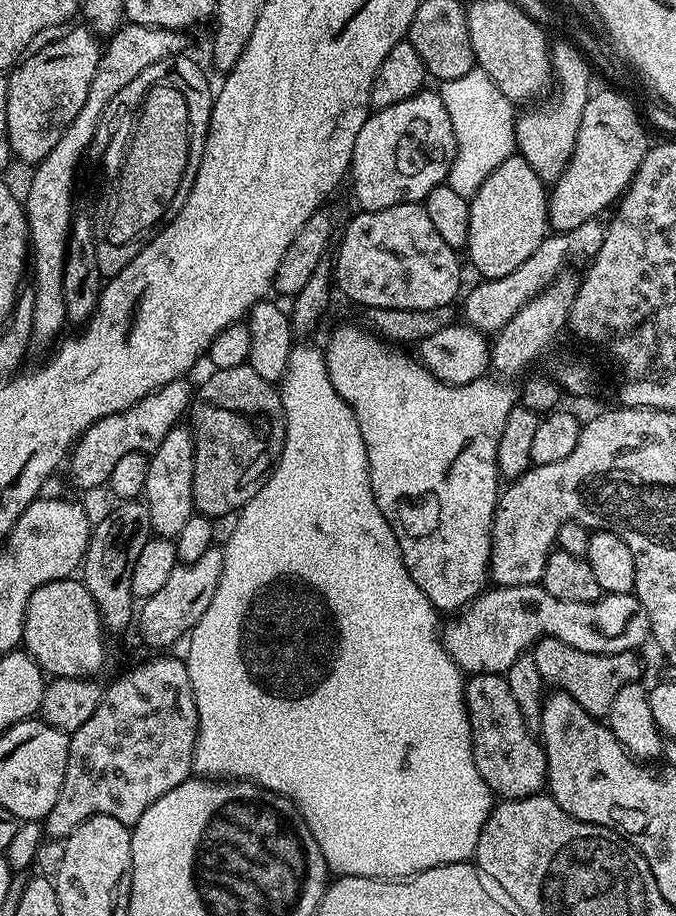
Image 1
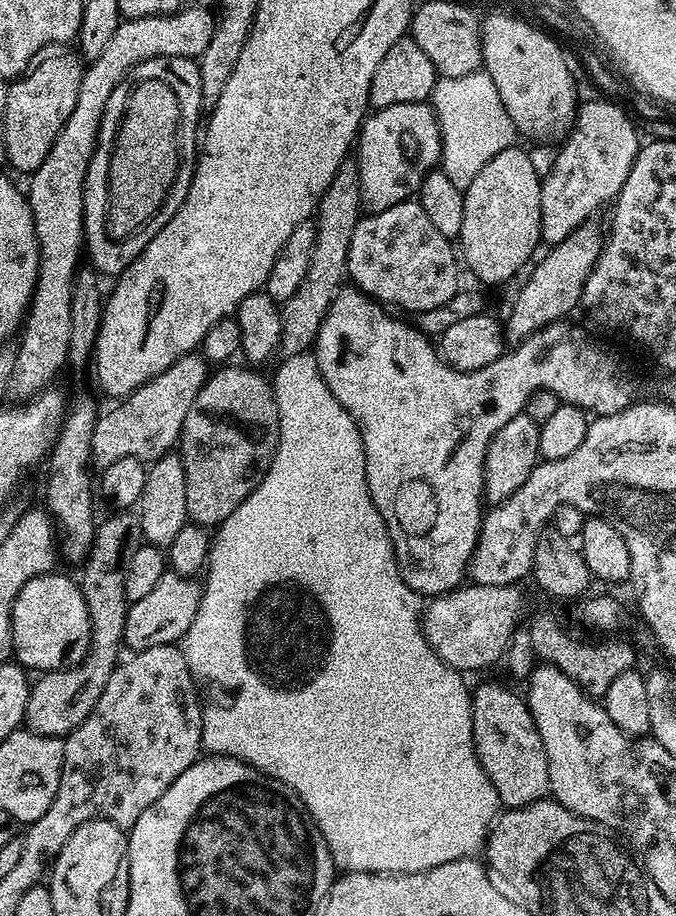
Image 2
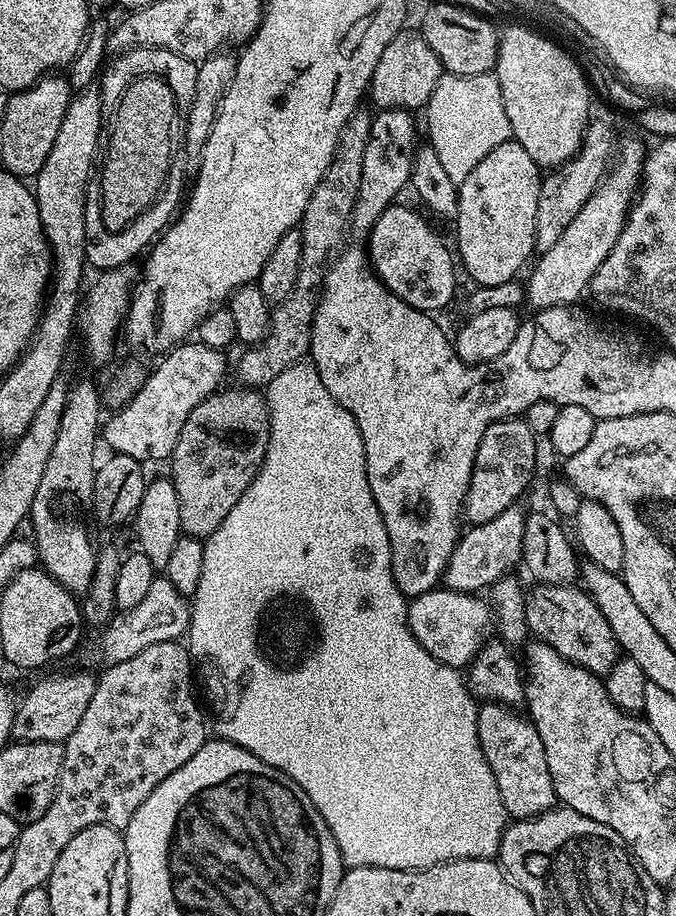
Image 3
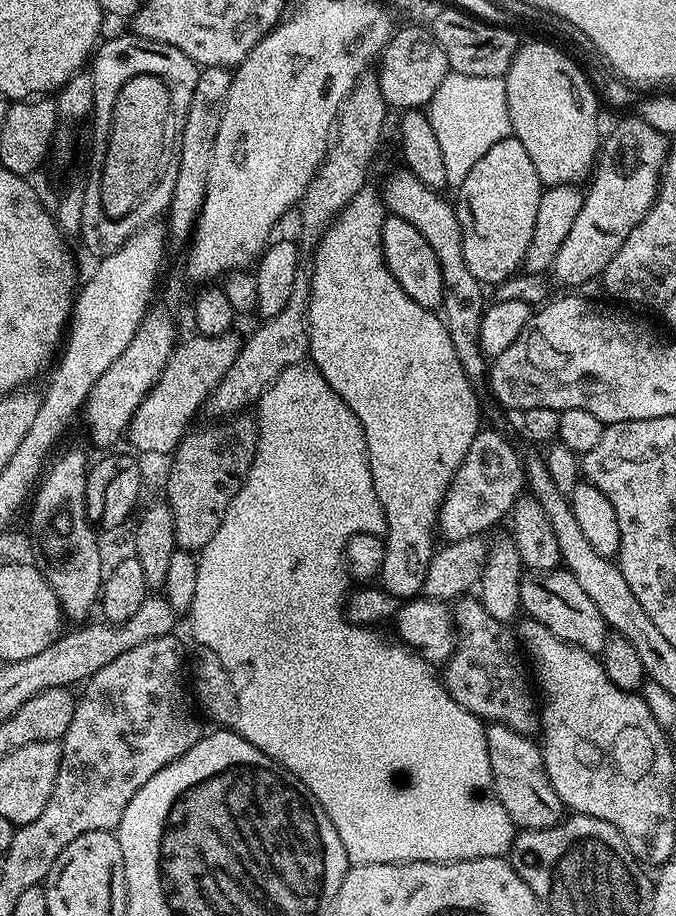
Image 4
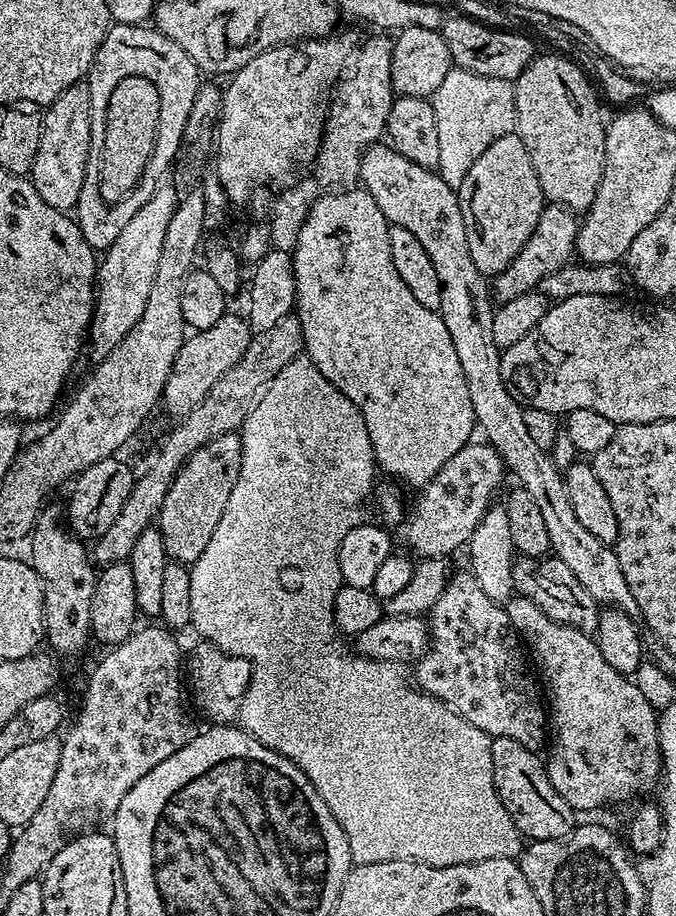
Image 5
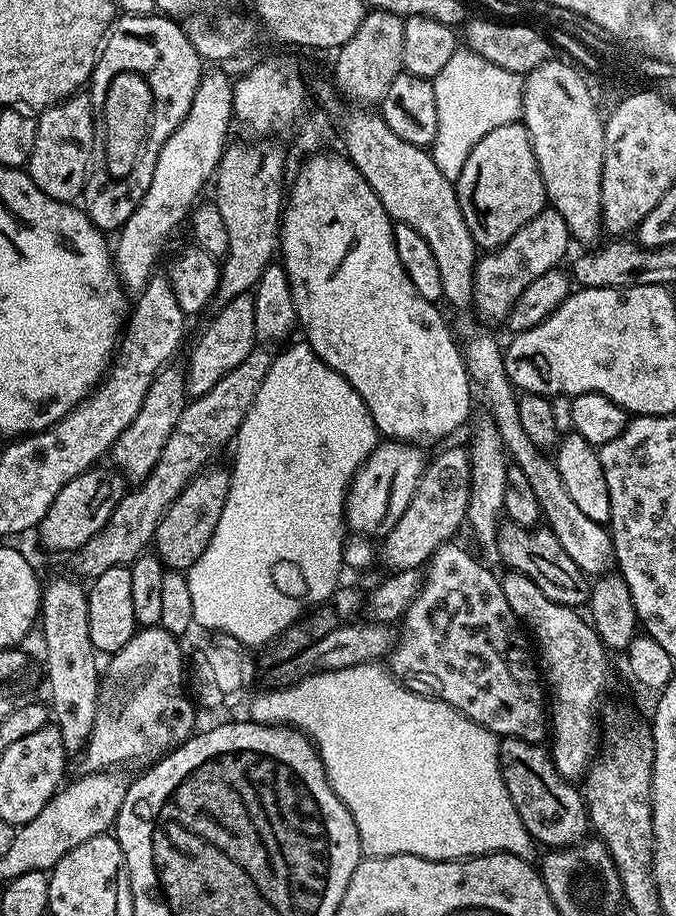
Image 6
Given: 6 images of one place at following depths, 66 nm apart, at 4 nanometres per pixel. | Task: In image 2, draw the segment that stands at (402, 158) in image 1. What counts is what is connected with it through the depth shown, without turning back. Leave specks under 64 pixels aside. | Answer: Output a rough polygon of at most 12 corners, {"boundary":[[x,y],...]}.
{"boundary":[[431,103],[393,104],[358,133],[360,198],[369,213],[413,195],[420,144],[400,128],[428,128],[440,163]]}

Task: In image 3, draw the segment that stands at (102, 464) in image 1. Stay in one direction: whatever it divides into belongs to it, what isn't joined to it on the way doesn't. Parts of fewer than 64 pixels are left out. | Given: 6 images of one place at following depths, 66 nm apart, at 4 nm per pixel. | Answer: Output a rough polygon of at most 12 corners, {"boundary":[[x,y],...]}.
{"boundary":[[219,348],[159,357],[102,440],[141,462],[169,459],[194,407],[223,385]]}

